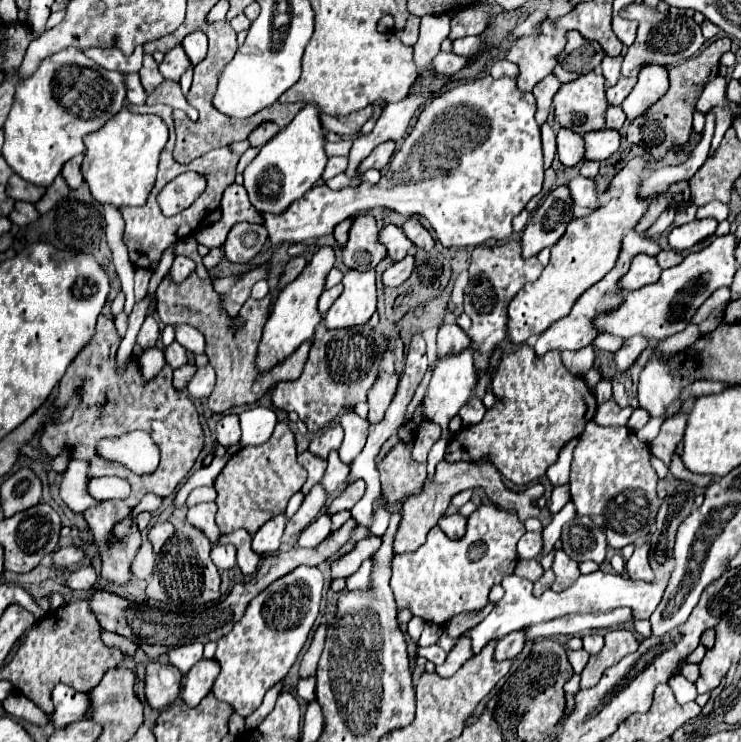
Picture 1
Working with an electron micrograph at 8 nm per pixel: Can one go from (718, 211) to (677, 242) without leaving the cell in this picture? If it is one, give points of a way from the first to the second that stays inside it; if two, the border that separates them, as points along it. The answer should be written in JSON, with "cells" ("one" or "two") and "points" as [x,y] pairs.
{"cells":"two","points":[[696,218],[704,219],[710,217],[716,219],[718,222]]}

